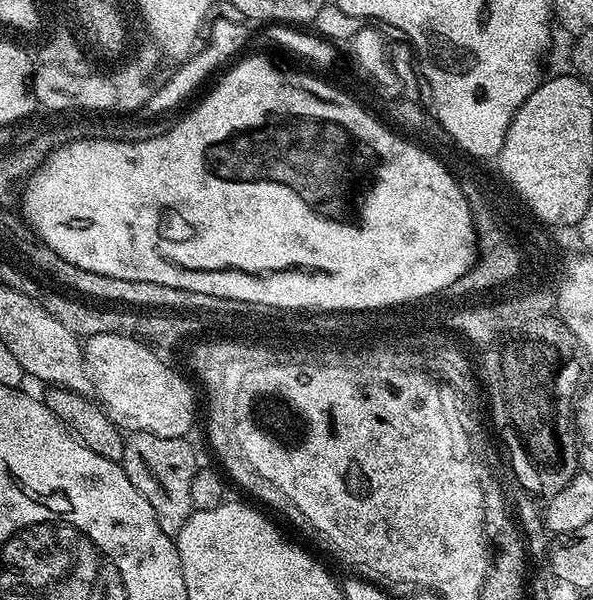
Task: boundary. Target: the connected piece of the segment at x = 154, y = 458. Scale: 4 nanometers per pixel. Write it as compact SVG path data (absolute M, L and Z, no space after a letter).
M142 430L130 433L124 441L120 464L127 480L136 488L145 505L153 509L162 535L176 536L194 511L191 482L199 469L199 462L192 444L185 438L164 438Z

